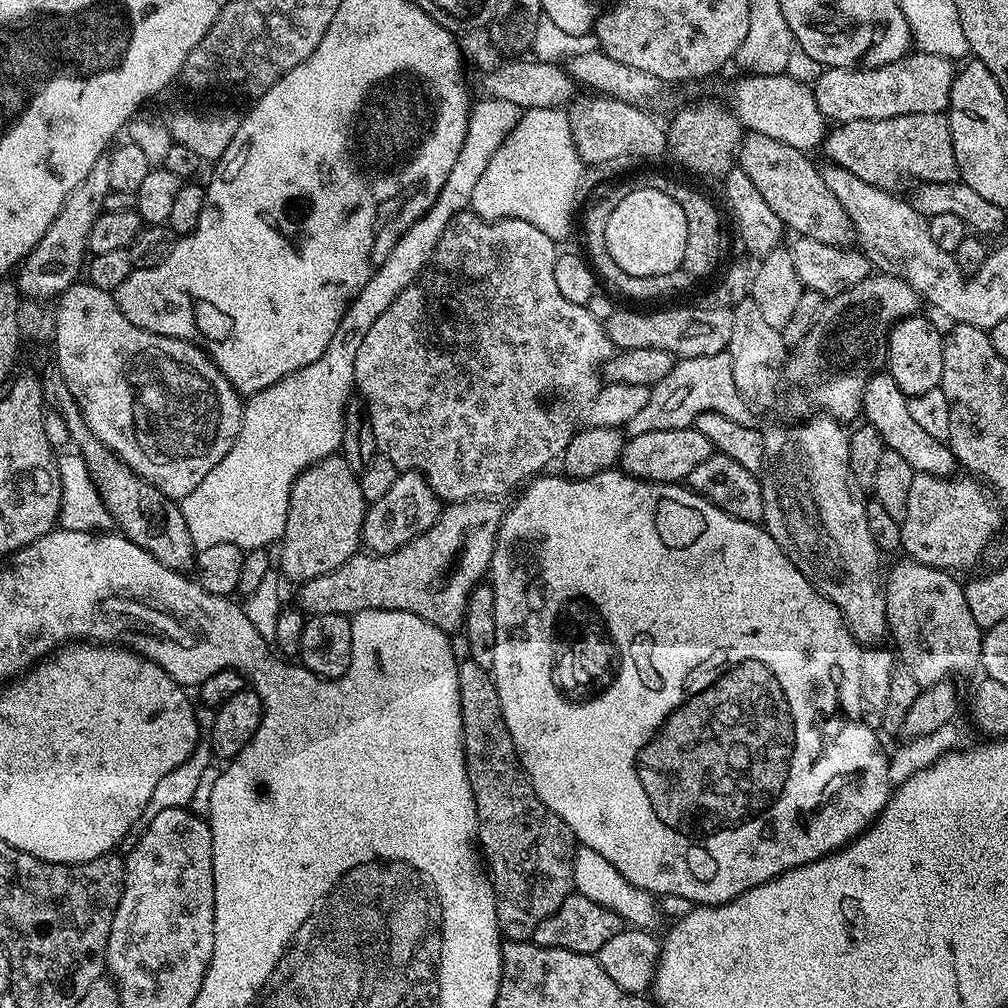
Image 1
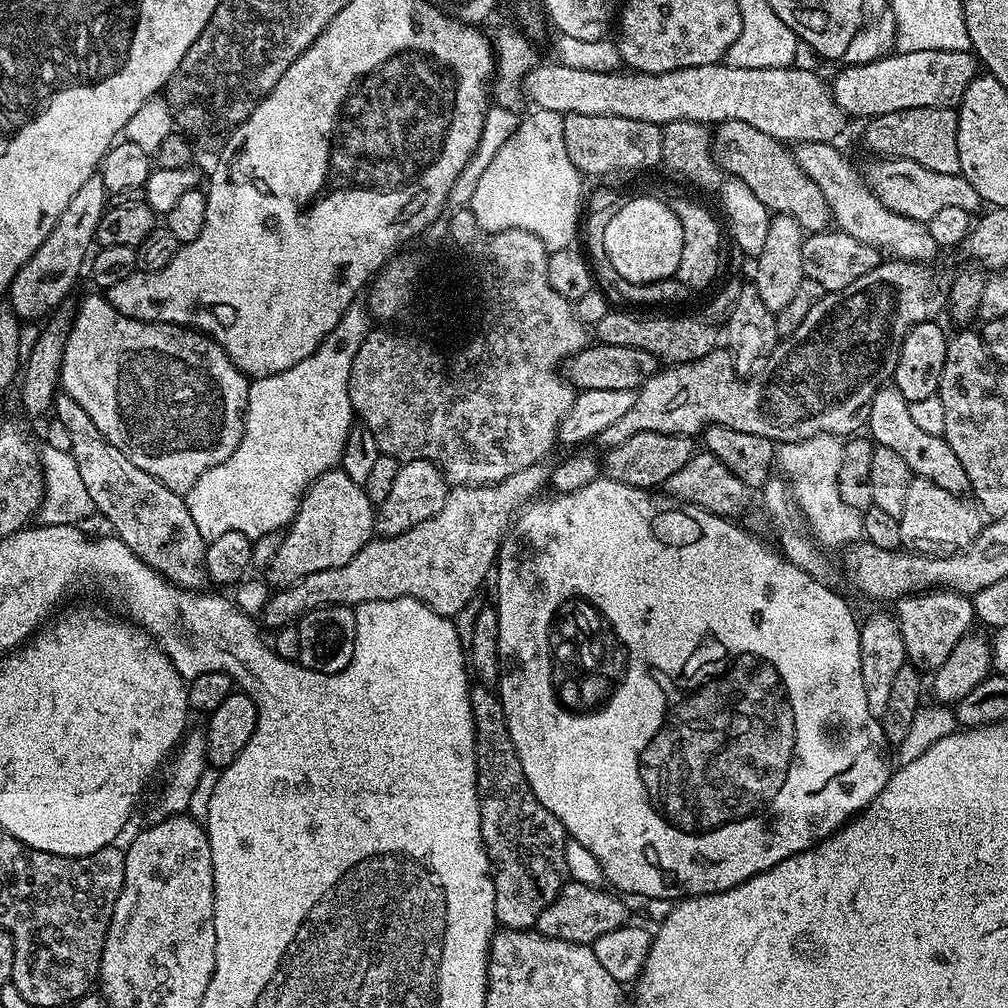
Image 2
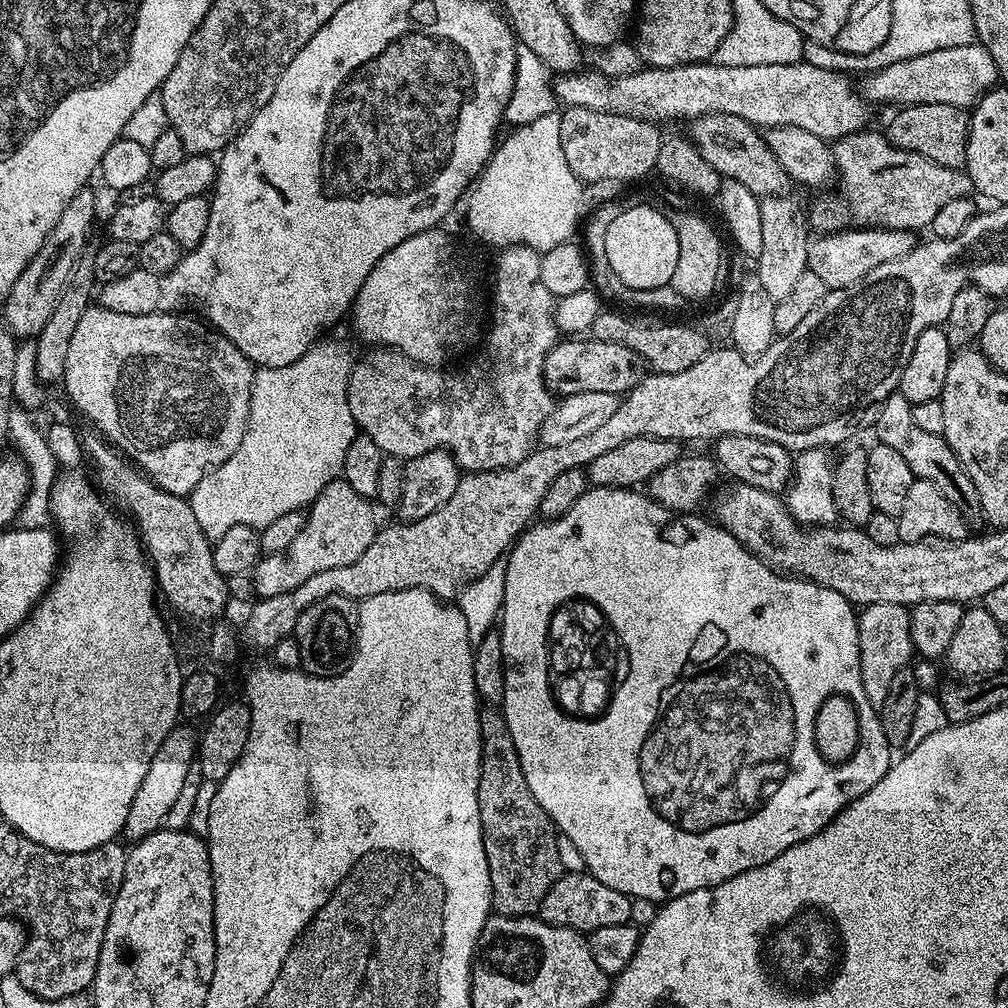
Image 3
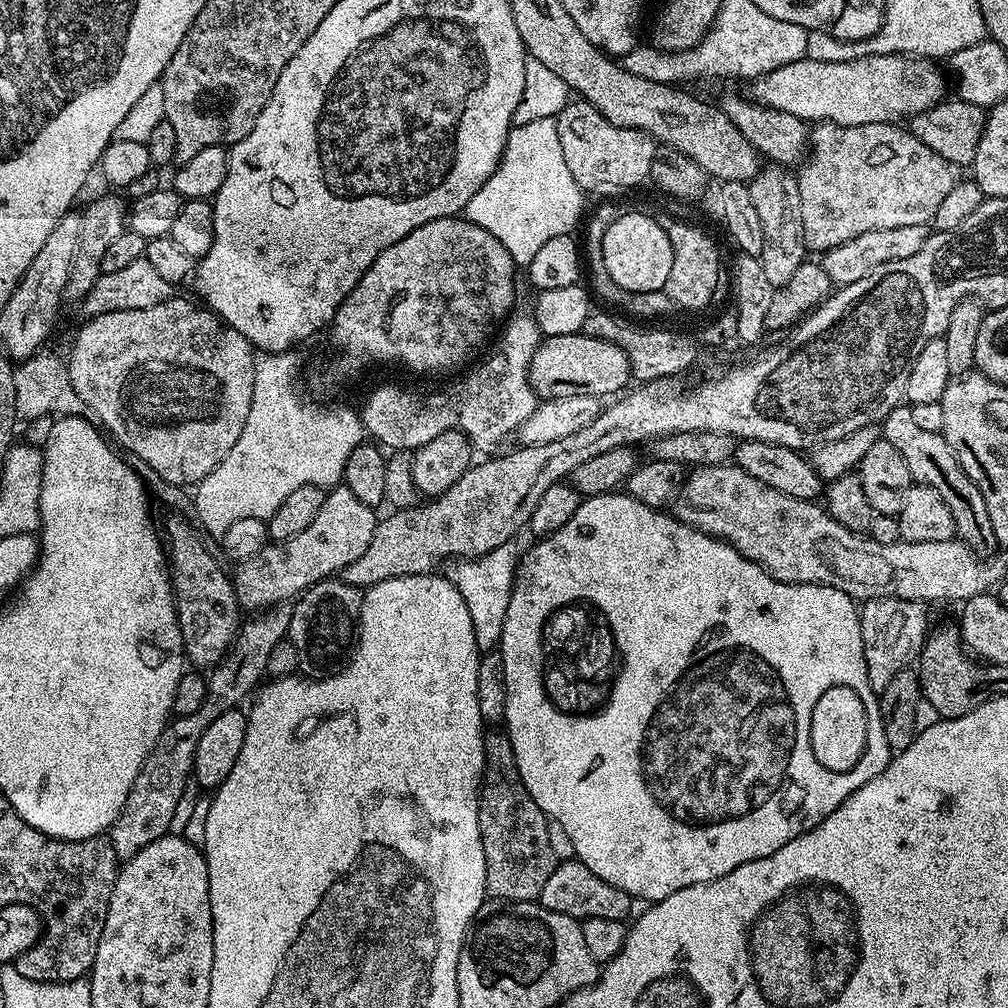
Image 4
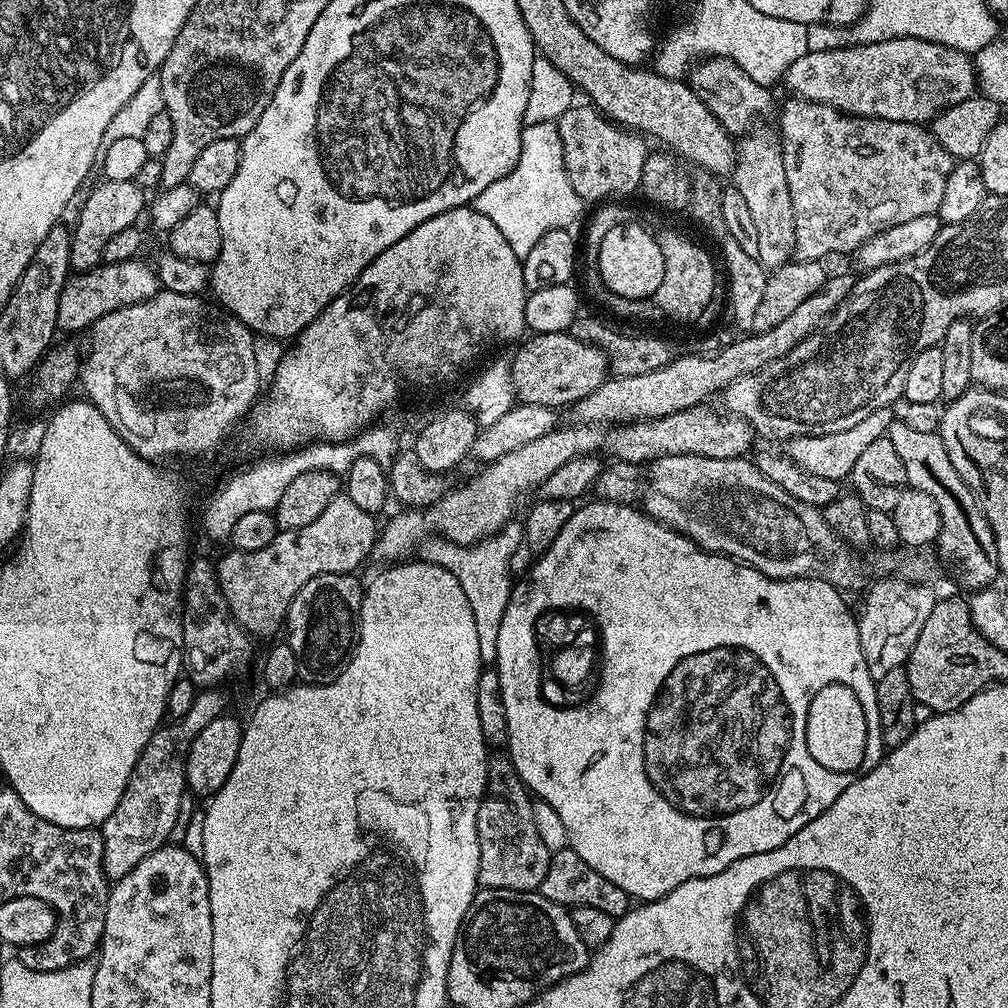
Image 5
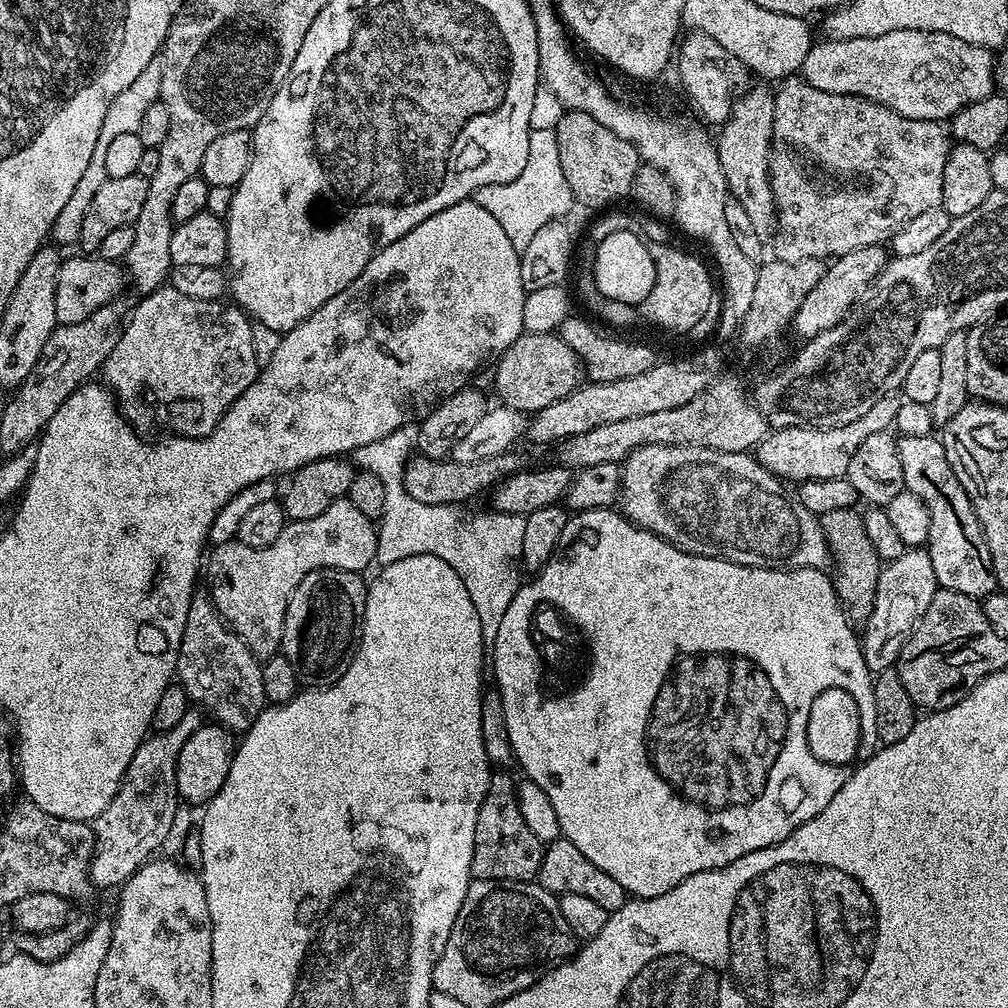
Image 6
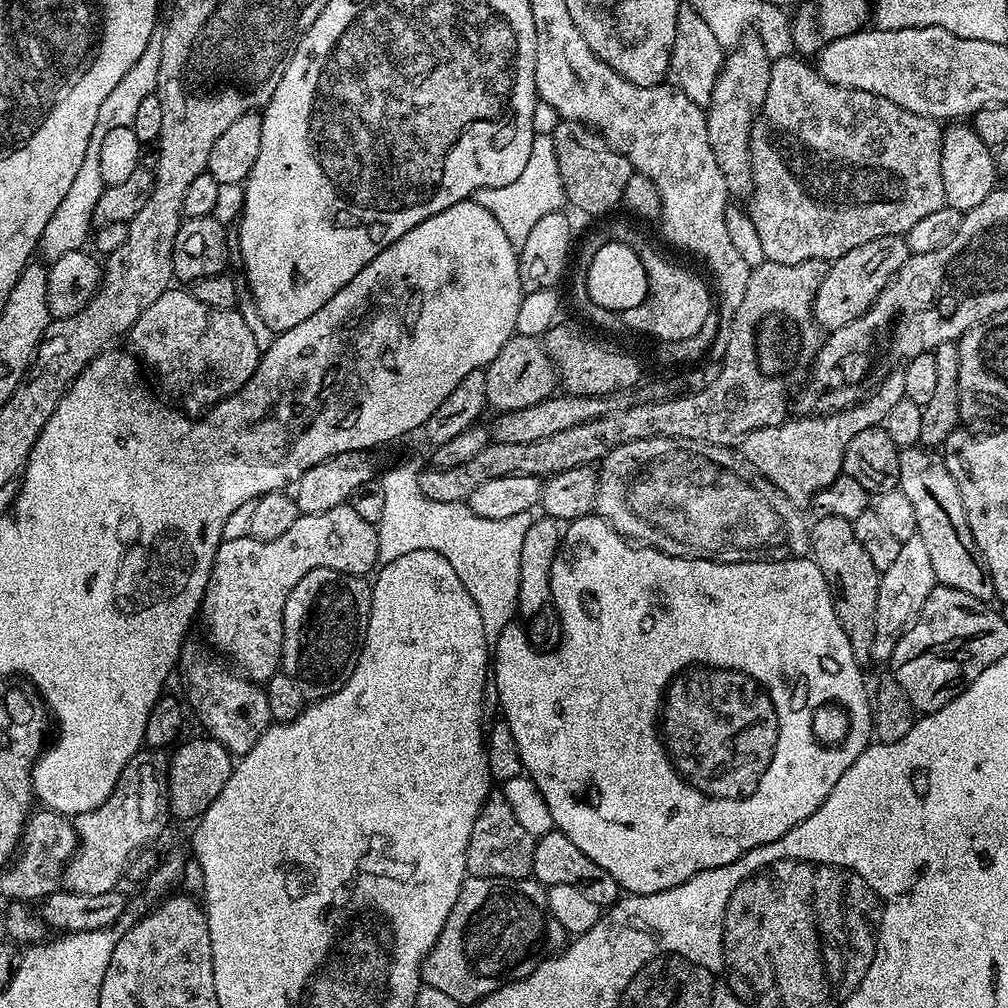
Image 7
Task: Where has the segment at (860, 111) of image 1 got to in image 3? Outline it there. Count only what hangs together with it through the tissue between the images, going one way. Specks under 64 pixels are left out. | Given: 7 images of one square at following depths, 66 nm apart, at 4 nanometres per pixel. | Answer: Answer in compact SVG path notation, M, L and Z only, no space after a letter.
M978 42L950 46L946 50L930 50L930 54L918 54L914 58L894 62L871 73L867 80L866 96L873 105L945 104L965 110L975 106L989 88L995 88L998 84L994 58L990 58L990 50Z

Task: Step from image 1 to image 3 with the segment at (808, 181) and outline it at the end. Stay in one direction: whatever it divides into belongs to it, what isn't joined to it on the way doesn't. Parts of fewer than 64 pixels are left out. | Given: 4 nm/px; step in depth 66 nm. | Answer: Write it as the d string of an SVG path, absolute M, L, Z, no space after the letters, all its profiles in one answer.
M706 114L695 117L691 121L692 132L690 139L696 145L696 149L718 170L718 174L725 180L742 182L746 190L750 190L755 196L778 196L785 191L790 184L789 176L783 166L774 158L770 146L766 146L764 137L757 125L749 120L738 118L734 114Z

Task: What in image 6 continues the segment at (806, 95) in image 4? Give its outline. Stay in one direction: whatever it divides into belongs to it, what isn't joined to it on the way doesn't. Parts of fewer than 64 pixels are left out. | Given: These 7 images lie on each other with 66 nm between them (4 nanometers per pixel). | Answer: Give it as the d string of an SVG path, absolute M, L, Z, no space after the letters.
M890 30L878 38L821 39L806 54L802 79L826 94L861 96L906 118L947 121L958 110L993 95L993 49L930 30Z

